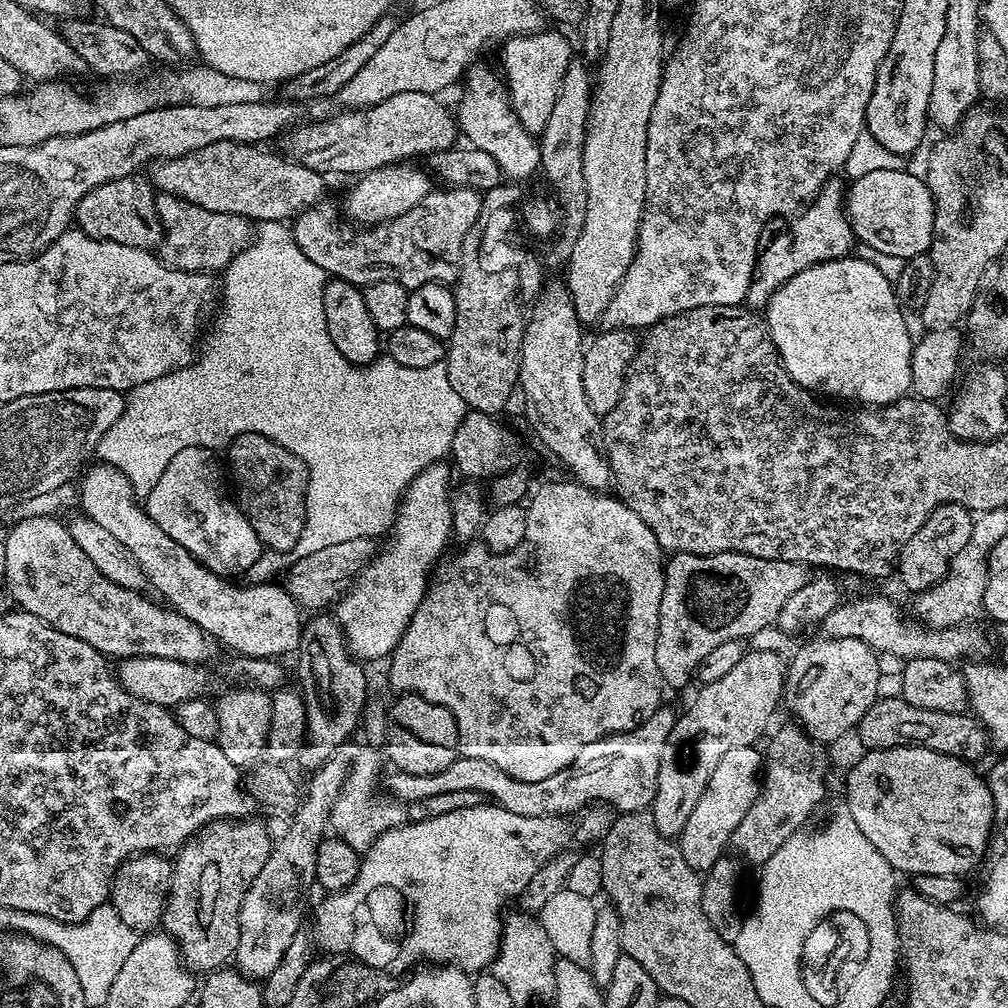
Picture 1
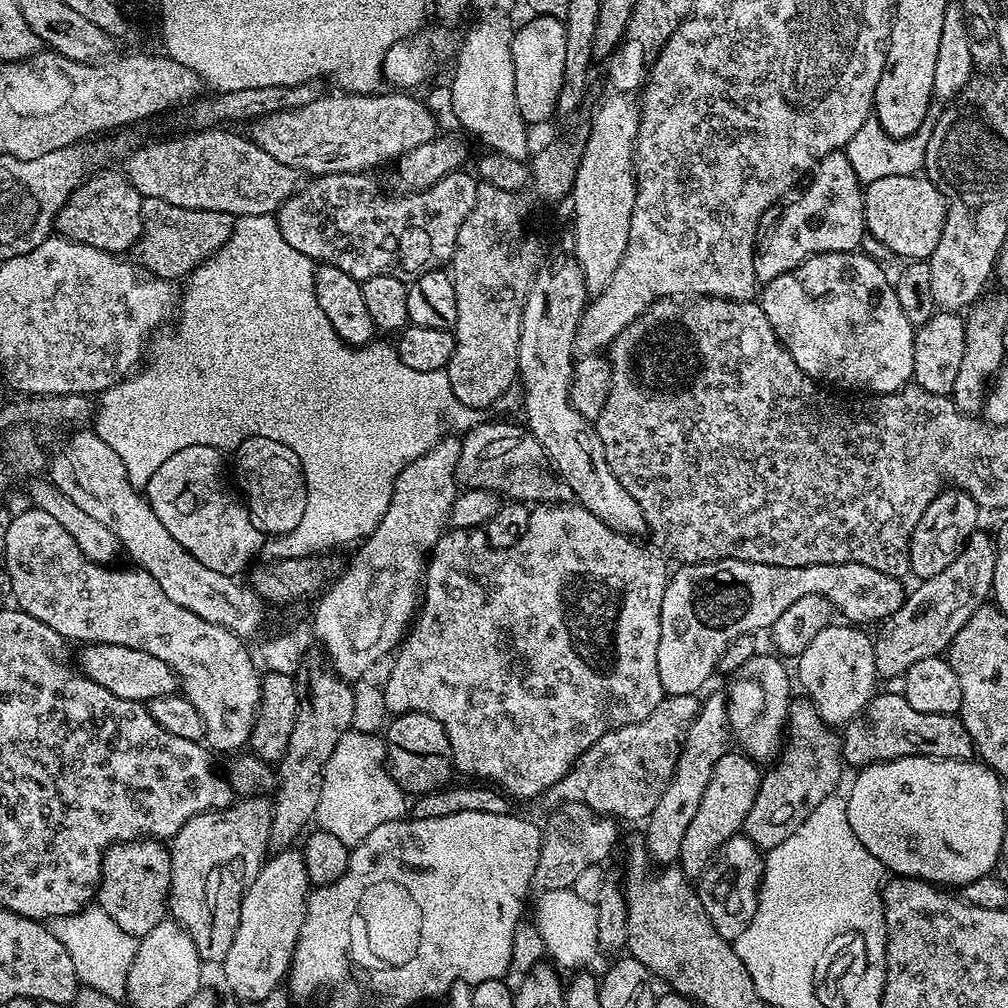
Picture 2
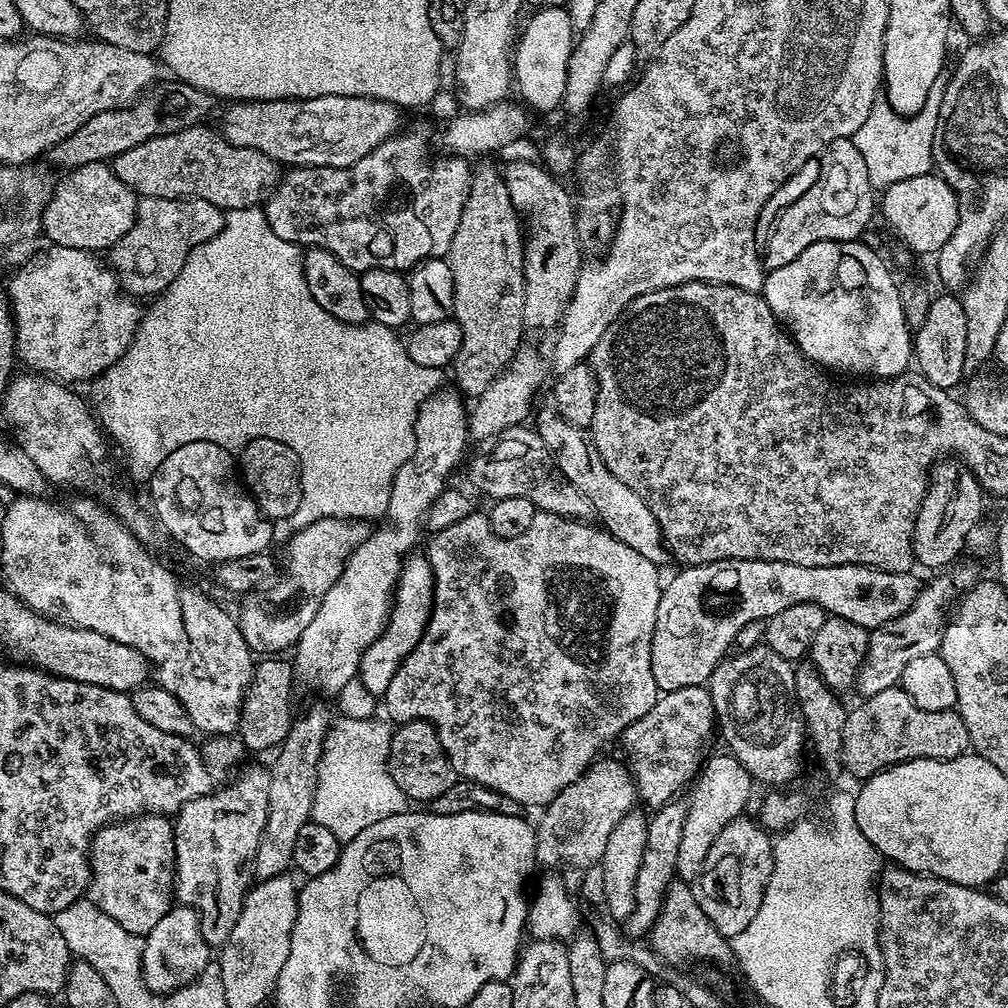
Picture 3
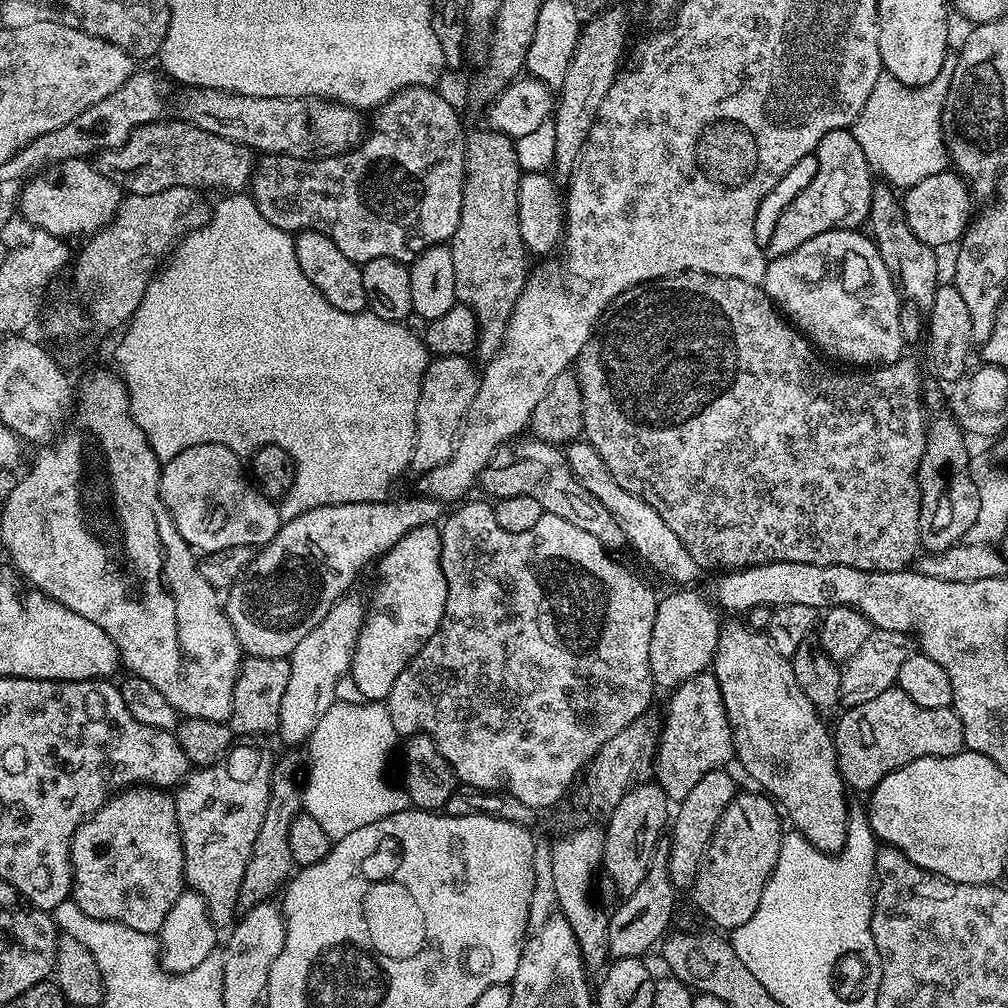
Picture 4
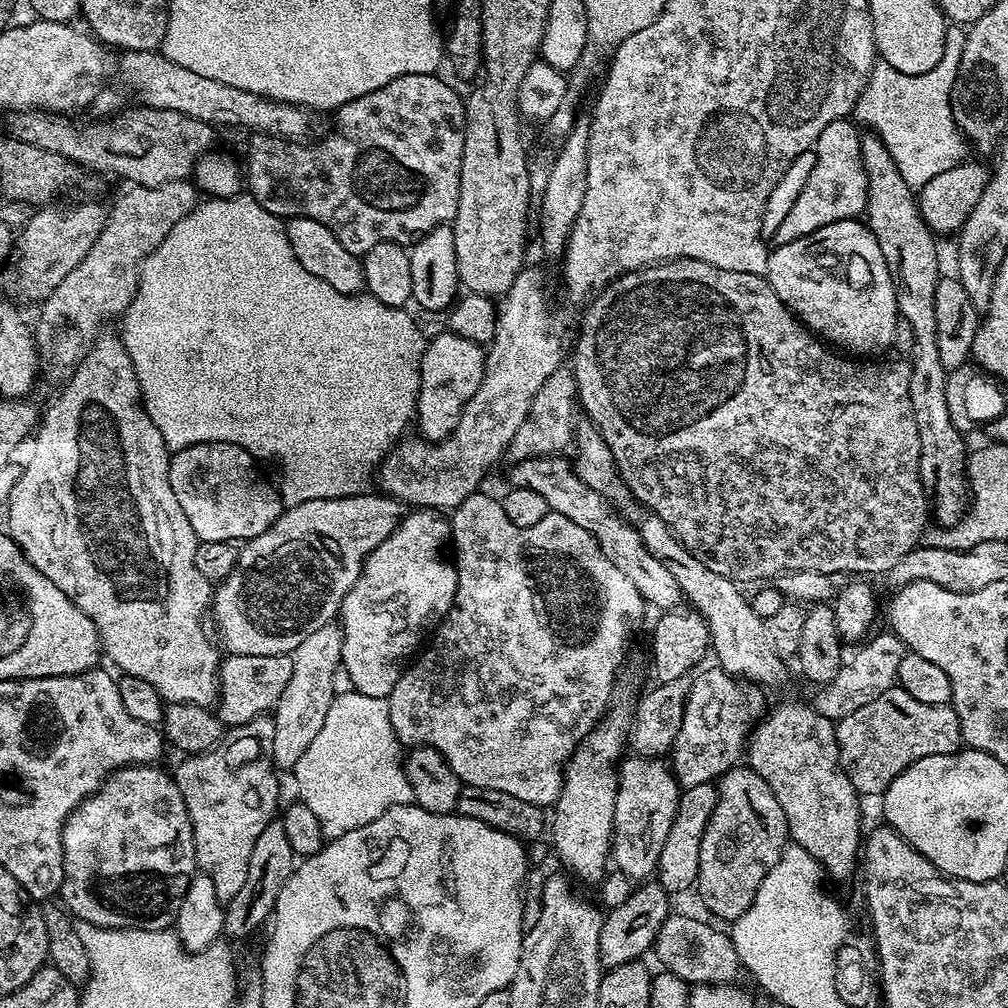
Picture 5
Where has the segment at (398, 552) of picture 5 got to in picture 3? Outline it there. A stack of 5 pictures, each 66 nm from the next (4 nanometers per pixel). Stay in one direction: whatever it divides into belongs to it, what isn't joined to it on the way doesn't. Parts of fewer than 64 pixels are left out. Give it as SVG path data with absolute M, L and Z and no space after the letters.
M412 554L404 561L400 572L400 581L396 583L396 594L392 598L392 611L388 614L388 624L382 634L366 650L360 663L358 677L362 685L377 698L383 697L384 691L390 686L398 666L418 646L422 634L432 617L434 602L434 574L427 555Z

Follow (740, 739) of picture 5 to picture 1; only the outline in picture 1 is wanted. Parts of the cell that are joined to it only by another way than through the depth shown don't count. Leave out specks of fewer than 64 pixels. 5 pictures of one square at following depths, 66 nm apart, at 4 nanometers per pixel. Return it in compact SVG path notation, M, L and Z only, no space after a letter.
M661 706L649 720L642 722L632 732L616 732L613 736L604 736L598 742L590 742L578 754L578 758L566 766L566 770L558 770L558 774L550 774L550 778L542 778L542 782L522 782L510 778L496 766L490 766L490 762L460 756L450 766L446 766L446 770L438 770L438 774L393 771L388 780L388 788L400 802L418 802L418 798L431 798L433 794L468 790L477 792L500 808L510 810L510 814L522 814L526 818L568 818L571 812L576 814L599 804L617 813L642 812L652 807L664 747L674 730L676 718L675 711L671 712L667 706Z

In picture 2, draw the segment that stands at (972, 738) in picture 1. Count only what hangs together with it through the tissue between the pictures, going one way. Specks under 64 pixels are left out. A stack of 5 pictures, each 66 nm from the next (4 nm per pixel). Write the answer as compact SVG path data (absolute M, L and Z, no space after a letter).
M899 691L882 692L873 695L866 707L843 729L842 755L849 765L881 764L884 760L897 760L903 756L934 756L937 760L973 759L972 739L959 715L922 714L922 710L914 710Z

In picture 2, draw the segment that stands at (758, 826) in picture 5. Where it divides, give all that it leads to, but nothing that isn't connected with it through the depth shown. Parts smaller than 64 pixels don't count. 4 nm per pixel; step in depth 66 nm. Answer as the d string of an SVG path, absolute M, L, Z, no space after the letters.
M737 834L726 841L713 857L713 861L697 879L697 892L707 917L714 923L718 934L734 942L746 930L757 912L759 888L764 877L765 857L747 836Z

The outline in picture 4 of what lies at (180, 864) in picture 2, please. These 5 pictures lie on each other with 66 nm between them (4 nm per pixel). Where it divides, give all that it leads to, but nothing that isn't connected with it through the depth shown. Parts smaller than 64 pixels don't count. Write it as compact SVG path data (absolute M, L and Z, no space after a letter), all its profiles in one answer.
M240 742L229 748L227 755L216 764L189 771L175 789L178 826L184 851L184 879L189 889L199 892L208 907L208 917L217 926L231 925L238 916L238 894L246 874L246 862L254 850L254 838L266 818L266 806L272 789L273 761L264 757L256 742Z

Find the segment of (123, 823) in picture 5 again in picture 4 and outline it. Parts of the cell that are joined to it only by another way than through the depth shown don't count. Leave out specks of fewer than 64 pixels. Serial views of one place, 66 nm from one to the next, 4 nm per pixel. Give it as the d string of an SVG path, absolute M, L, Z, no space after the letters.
M133 786L123 789L109 796L108 801L93 816L89 816L87 820L83 820L78 826L78 830L72 839L72 895L70 898L76 903L78 910L83 910L86 914L90 914L90 918L118 922L122 926L130 926L130 930L156 934L159 933L162 922L166 922L166 914L170 914L170 906L174 906L174 902L178 902L178 898L185 891L182 834L178 826L176 797L171 791L151 786Z

